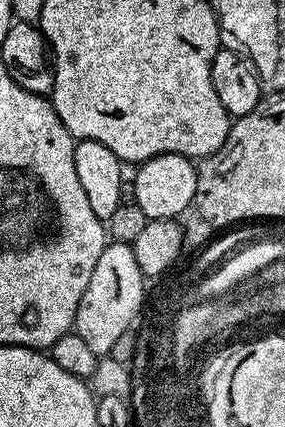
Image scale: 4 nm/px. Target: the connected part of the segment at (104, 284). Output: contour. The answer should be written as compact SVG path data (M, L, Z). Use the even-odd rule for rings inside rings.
M112 240L103 246L101 259L97 259L97 267L93 267L93 275L85 287L85 295L81 295L81 303L77 303L73 326L73 331L85 339L90 350L98 355L110 354L117 338L136 324L145 304L143 284L145 278L130 244Z

